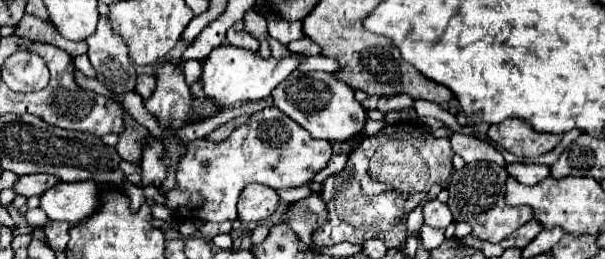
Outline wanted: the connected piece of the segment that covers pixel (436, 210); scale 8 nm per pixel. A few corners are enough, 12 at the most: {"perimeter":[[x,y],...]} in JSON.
{"perimeter":[[440,200],[424,206],[426,224],[446,230],[454,220],[450,208]]}

